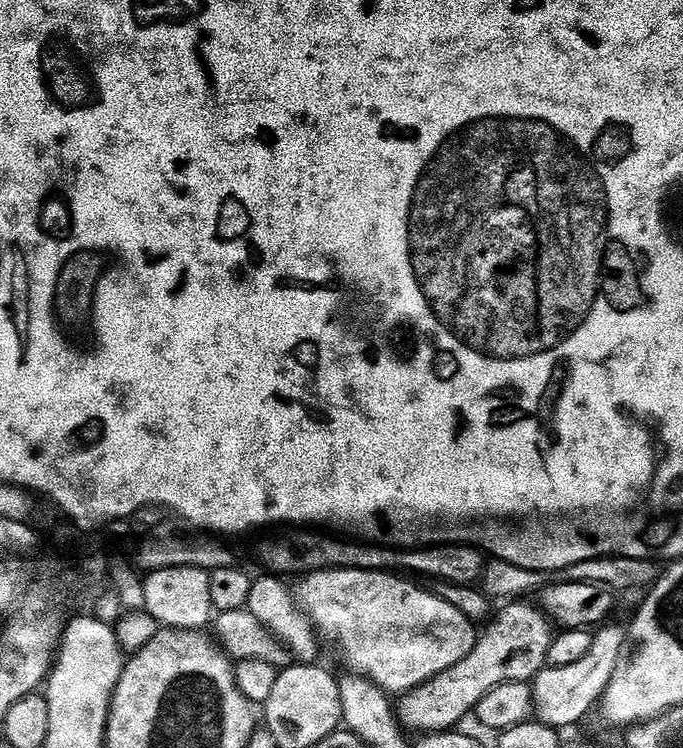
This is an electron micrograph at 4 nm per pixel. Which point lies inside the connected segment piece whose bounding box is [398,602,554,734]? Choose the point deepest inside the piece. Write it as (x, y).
(515, 648)

